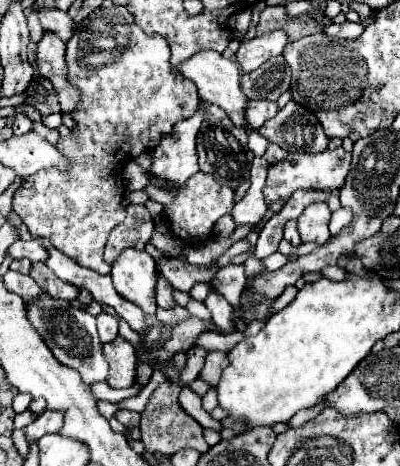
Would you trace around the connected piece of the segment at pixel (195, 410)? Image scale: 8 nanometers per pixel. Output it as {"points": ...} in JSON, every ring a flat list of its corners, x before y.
{"points":[[184,387,184,391,180,393,180,405,182,405,182,409,184,409,188,415,192,415,202,427,214,429,214,431,222,431,222,423,216,421,216,419,212,419,210,413,204,411,204,407,202,407,202,397,196,395,190,387]]}

